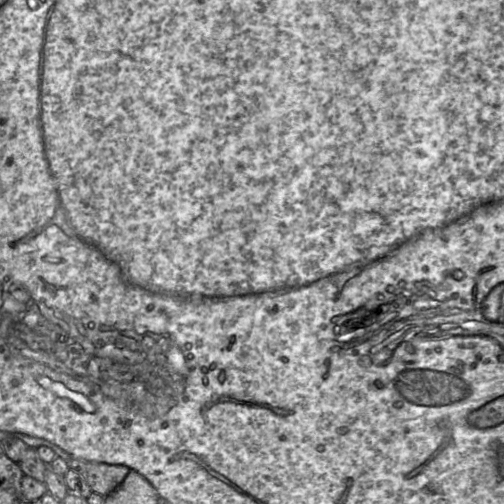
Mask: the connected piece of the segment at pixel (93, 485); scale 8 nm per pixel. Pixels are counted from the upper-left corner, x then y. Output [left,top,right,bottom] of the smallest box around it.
[68,456,130,497]

